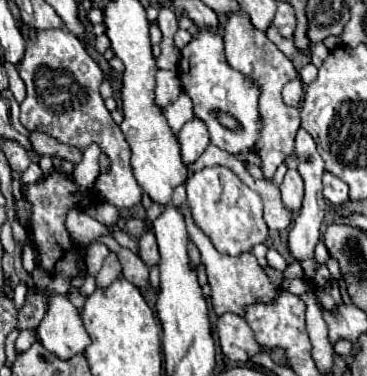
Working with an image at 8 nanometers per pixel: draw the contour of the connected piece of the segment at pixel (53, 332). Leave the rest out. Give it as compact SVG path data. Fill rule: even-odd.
M52 295L48 311L38 325L38 337L42 345L58 359L82 355L90 343L80 313L64 295Z

